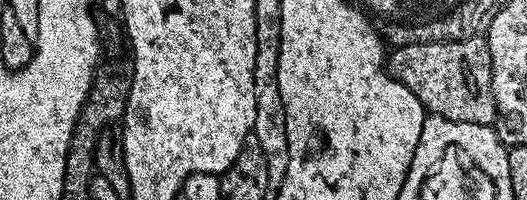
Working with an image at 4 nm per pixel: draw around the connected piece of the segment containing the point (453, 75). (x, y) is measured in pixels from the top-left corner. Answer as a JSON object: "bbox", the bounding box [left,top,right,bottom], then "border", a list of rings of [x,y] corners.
{"bbox":[387,37,497,126],"border":[[[484,37],[399,46],[388,55],[387,69],[394,80],[415,92],[430,115],[484,126],[497,121],[491,52]]]}

